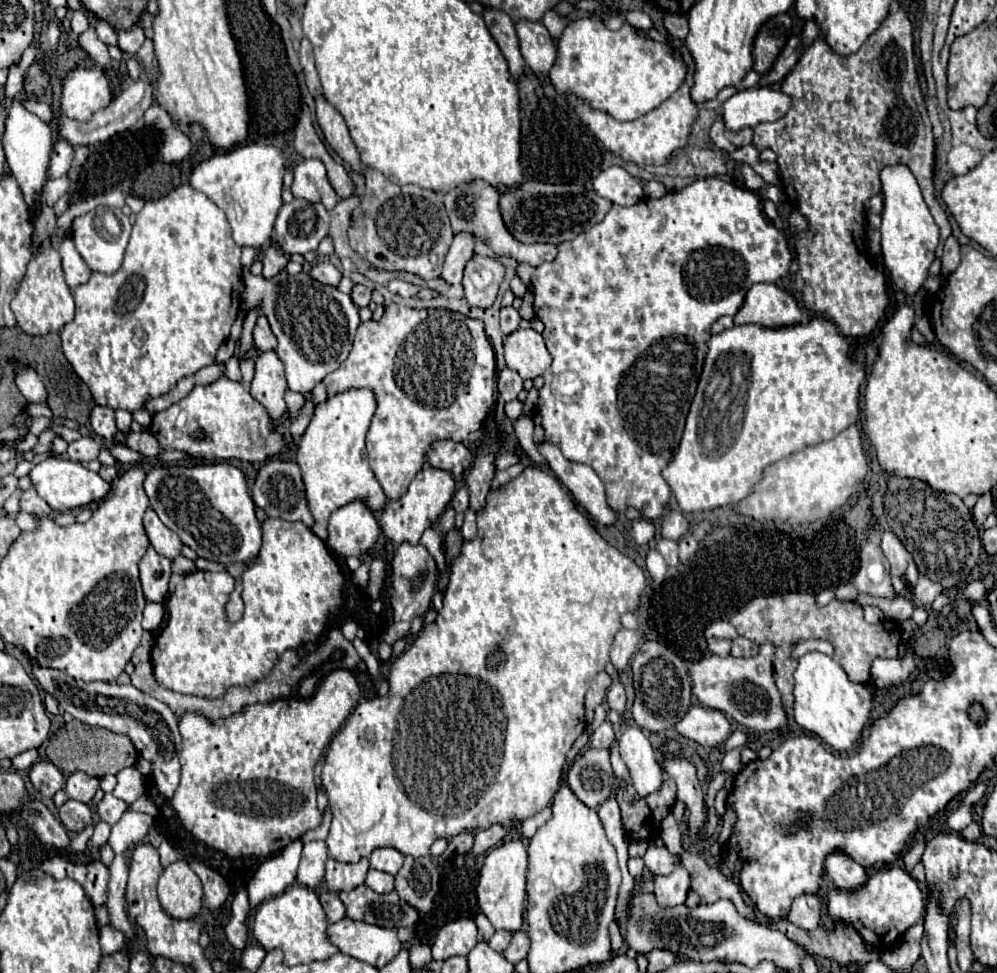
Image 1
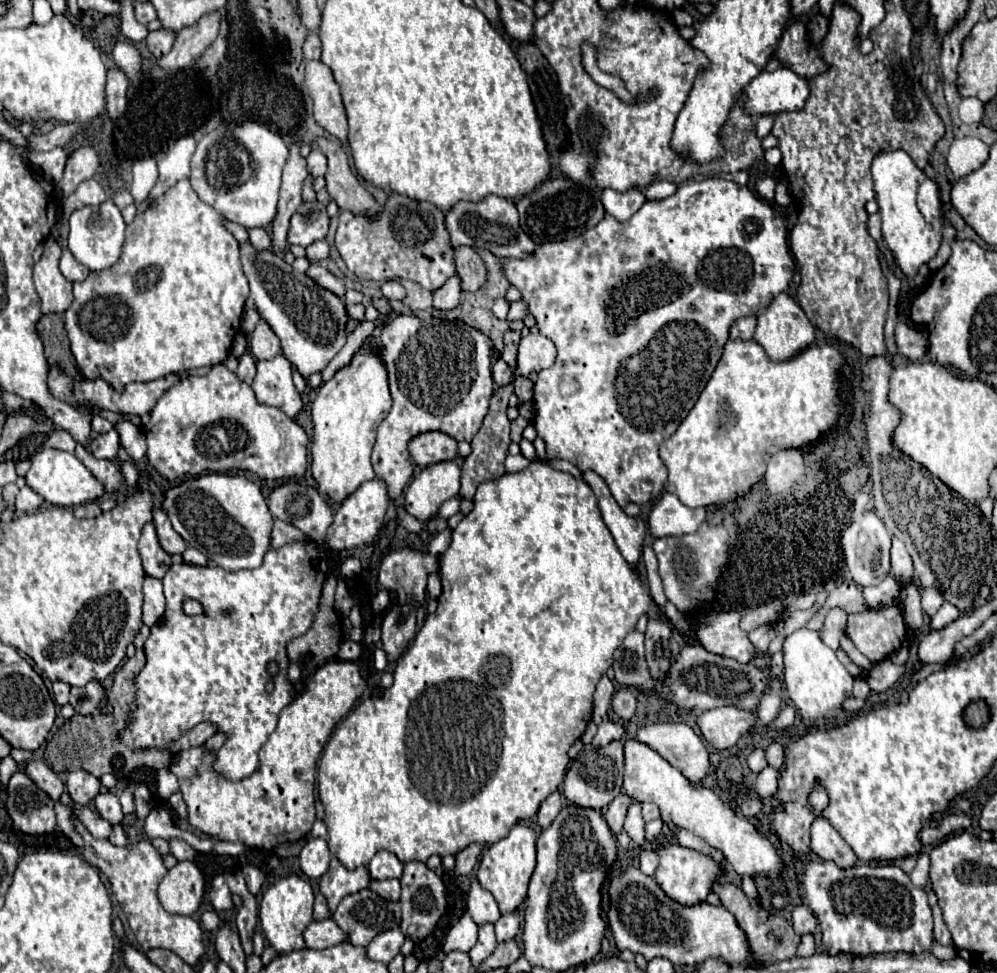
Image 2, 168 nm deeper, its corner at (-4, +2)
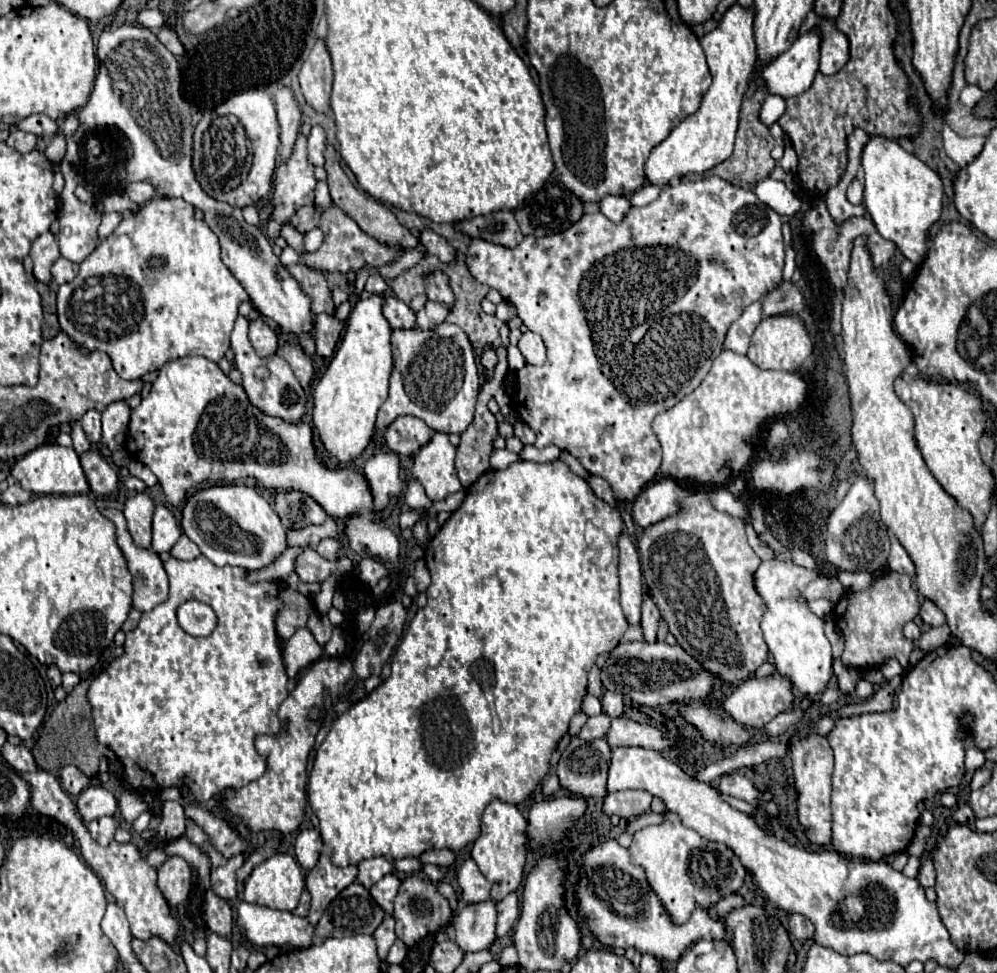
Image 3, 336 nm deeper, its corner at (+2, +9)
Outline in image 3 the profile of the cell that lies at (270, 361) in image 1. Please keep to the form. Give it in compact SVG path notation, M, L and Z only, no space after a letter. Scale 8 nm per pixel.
M238 317L236 319L236 325L232 330L230 336L230 347L234 349L234 361L236 361L236 367L240 369L242 377L244 377L244 391L250 399L250 403L254 407L258 407L260 411L264 411L266 415L272 415L272 417L282 417L286 421L300 421L300 417L306 413L306 393L304 389L300 387L298 379L294 377L290 365L278 357L278 355L270 355L270 357L258 357L256 351L252 349L250 341L248 341L248 319L246 317Z

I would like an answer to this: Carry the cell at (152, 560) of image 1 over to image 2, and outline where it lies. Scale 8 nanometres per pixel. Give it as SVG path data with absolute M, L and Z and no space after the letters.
M148 522L144 528L142 528L142 536L140 536L140 542L138 542L138 552L140 552L140 558L142 558L142 566L144 566L144 572L148 576L156 576L156 578L164 578L164 572L168 572L170 568L170 554L166 554L156 538L156 530L154 530L154 524Z

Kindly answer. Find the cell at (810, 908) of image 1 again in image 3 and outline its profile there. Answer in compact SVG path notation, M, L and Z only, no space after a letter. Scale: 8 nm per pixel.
M792 913L788 919L788 933L796 941L808 941L814 935L814 925L800 913Z

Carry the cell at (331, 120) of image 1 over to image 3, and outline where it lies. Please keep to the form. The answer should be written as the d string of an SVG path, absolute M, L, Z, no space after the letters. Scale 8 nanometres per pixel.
M322 39L316 41L310 57L302 65L298 79L306 103L318 113L328 113L332 95L332 63Z

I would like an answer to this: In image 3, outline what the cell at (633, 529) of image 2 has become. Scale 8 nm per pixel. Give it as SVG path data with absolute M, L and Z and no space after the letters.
M628 533L618 537L620 549L620 591L622 591L622 609L628 623L640 623L640 603L642 603L642 571L638 551Z

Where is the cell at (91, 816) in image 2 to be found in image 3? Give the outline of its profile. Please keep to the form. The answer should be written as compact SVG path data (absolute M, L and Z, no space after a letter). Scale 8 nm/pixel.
M100 817L88 823L88 831L92 835L92 839L100 845L108 845L114 839L114 831L116 831L116 821L114 817Z

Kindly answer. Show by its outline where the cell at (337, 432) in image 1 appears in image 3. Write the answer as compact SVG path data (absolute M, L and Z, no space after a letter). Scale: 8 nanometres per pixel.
M372 295L370 299L360 299L354 305L346 321L346 333L340 347L318 379L312 395L314 427L324 449L340 465L346 465L364 453L374 435L376 413L388 397L388 379L392 371L392 329L382 315L382 303L384 297Z

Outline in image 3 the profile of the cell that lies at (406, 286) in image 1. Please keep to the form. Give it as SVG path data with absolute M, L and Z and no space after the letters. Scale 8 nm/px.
M374 273L374 275L370 275L368 281L366 281L366 291L374 293L374 295L384 295L384 293L388 291L388 283L386 283L386 279L384 279L382 275Z

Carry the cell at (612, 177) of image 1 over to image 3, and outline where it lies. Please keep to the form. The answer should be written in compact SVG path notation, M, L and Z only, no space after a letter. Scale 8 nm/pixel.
M606 195L606 197L602 197L598 207L610 221L620 223L630 209L630 201L624 195Z

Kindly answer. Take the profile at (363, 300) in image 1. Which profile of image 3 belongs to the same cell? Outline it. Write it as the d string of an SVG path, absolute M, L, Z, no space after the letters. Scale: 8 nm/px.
M386 295L384 297L384 317L390 321L390 325L396 329L410 329L416 325L416 315L414 311L400 299L396 299L394 295Z

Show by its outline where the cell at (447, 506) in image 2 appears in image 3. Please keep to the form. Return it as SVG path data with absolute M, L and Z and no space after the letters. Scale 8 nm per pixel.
M412 481L412 483L408 485L406 503L408 503L412 509L416 509L416 511L420 511L420 509L430 509L430 507L432 507L432 501L424 495L424 489L422 489L416 481Z

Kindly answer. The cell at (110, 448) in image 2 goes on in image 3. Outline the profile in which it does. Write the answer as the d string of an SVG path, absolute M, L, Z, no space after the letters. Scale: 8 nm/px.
M118 401L108 405L102 411L102 445L110 451L118 451L124 447L126 433L130 421L130 407L126 401Z

